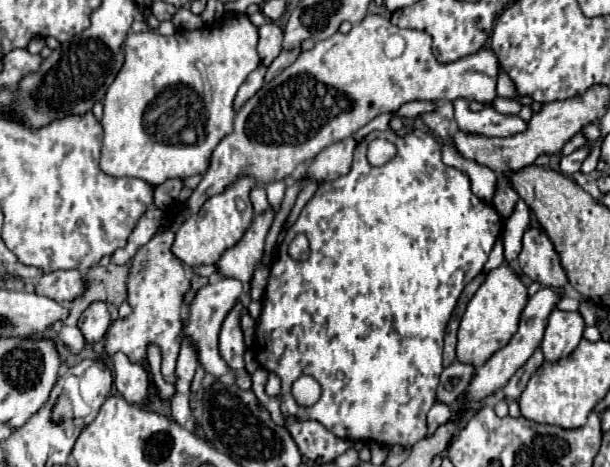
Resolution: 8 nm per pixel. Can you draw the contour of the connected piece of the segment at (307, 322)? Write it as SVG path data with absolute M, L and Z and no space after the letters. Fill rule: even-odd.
M391 130L367 134L355 148L351 172L347 176L341 176L339 180L323 182L317 188L317 192L313 194L313 198L305 204L297 222L289 228L289 232L287 232L287 236L285 236L285 240L279 248L277 262L273 262L271 272L269 272L269 282L267 282L267 288L265 288L265 296L263 296L263 302L261 302L263 308L261 308L261 316L259 316L259 324L257 324L255 358L257 358L261 368L265 368L267 372L273 372L281 378L281 412L283 412L283 416L297 416L301 420L317 420L327 430L331 430L335 436L339 436L343 440L373 440L373 442L379 442L383 446L393 446L393 444L413 446L415 442L419 442L427 432L425 418L427 418L429 408L435 404L435 390L437 390L437 384L439 384L439 376L443 372L441 352L443 352L445 326L451 318L451 312L453 312L457 298L463 292L463 288L483 270L483 266L489 258L489 252L491 252L497 236L501 234L501 230L503 230L503 218L495 212L493 206L479 200L471 192L469 176L463 174L461 170L449 168L441 162L441 144L435 140L435 136L421 132L421 130L413 130L405 138L397 138ZM381 136L385 140L395 142L397 154L395 154L395 158L391 158L383 166L371 166L365 160L365 150L367 150L367 144L371 140L381 138ZM297 234L305 234L309 238L309 244L311 244L311 258L307 260L307 262L311 262L311 268L307 266L307 272L303 272L303 262L295 262L287 254L287 246L291 244L291 240ZM303 374L313 376L321 384L321 400L317 404L313 404L311 408L299 406L295 402L295 398L291 396L291 384Z

